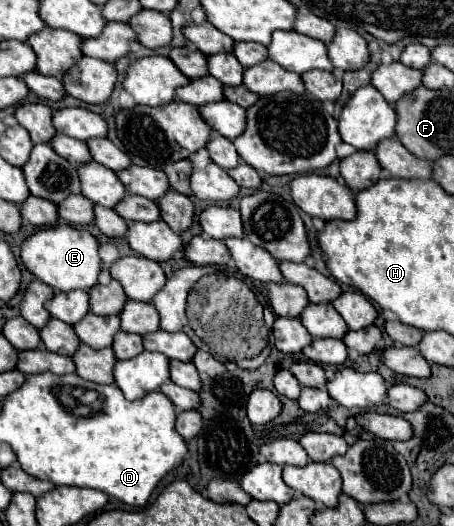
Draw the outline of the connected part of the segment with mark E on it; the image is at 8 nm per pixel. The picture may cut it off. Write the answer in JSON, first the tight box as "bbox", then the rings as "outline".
{"bbox":[20,222,100,292],"outline":[[[60,222],[52,228],[42,228],[30,234],[20,246],[22,264],[44,284],[54,290],[70,292],[70,290],[88,290],[96,286],[100,272],[100,256],[98,256],[98,240],[82,228],[74,228],[70,224]]]}

